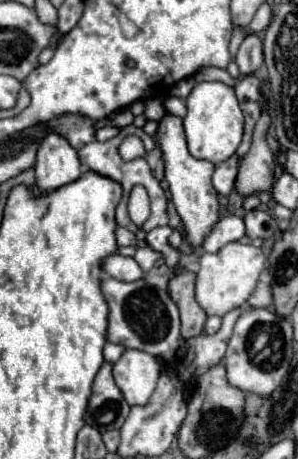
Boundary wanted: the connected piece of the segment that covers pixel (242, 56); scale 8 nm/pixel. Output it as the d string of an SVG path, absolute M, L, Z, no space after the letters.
M250 35L250 37L246 37L242 41L240 51L238 51L234 61L236 61L242 75L252 75L254 71L258 71L258 67L264 61L264 57L262 57L262 41L258 39L258 35Z

